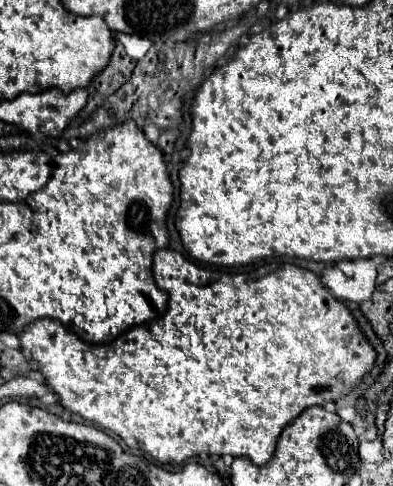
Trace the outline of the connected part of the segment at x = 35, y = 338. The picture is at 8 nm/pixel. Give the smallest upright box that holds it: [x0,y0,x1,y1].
[17,250,375,466]

